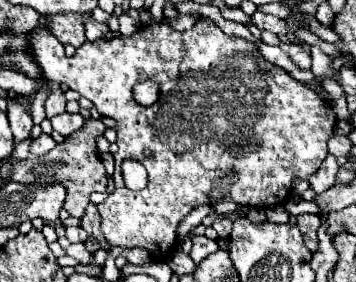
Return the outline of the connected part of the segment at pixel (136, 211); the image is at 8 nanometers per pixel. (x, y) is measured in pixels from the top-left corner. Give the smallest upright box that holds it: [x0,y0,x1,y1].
[29,18,335,260]

